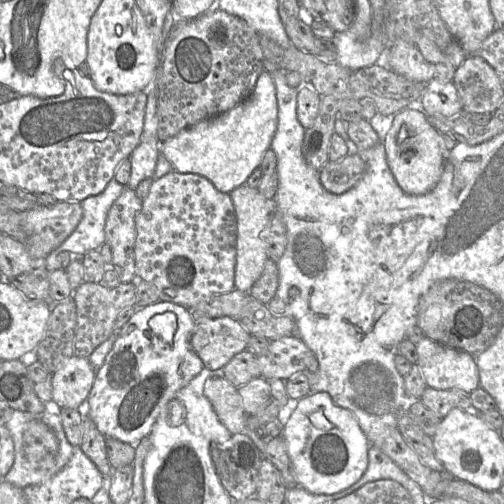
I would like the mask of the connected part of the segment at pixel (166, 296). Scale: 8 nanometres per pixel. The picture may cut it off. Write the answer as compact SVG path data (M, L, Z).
M175 170L153 179L149 193L135 218L136 276L153 284L160 301L191 308L234 289L236 259L236 214L229 193L219 191L206 177Z

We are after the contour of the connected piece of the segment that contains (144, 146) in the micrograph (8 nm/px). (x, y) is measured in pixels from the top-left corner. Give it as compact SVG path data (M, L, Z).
M149 93L146 100L144 125L140 142L129 156L131 174L128 187L133 190L136 189L142 180L153 178L155 173L161 143L157 136L156 103L156 93Z

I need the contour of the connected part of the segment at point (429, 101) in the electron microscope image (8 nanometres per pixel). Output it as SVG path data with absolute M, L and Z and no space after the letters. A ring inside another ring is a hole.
M430 80L420 98L424 112L429 116L452 118L462 112L462 105L453 82Z

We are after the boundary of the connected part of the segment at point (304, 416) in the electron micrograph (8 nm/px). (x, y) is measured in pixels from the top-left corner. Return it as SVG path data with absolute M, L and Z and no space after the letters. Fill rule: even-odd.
M313 392L299 399L284 425L282 435L298 486L317 495L332 495L356 483L368 466L371 442L355 416L336 405L327 392Z

